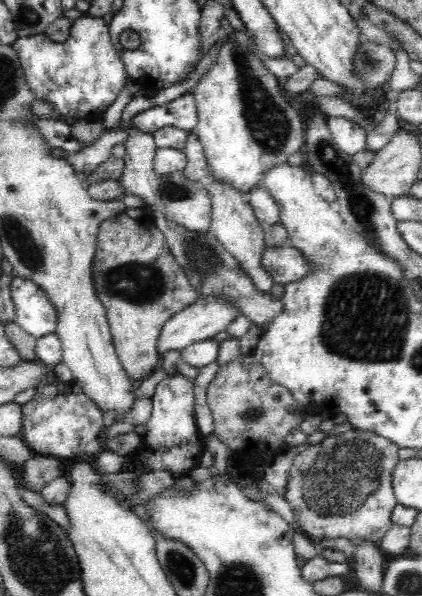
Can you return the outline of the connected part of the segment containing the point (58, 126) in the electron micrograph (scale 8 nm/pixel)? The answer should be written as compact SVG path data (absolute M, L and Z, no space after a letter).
M34 117L34 123L36 123L41 137L47 141L47 145L50 147L58 147L58 149L64 149L73 154L90 145L90 143L84 143L72 137L70 126L65 121Z

